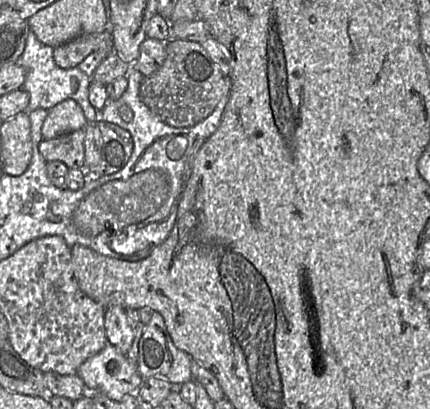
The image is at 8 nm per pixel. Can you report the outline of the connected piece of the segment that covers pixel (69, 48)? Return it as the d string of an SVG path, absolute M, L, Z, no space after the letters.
M110 26L101 33L83 34L53 48L53 59L60 68L70 69L95 51L107 51L107 56L113 52Z

